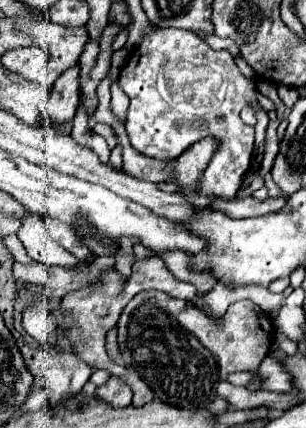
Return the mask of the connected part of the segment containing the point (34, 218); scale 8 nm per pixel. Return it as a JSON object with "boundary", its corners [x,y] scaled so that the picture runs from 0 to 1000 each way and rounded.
{"boundary":[[[92,498],[78,507],[78,521],[59,540],[59,558],[78,568],[85,591],[144,619],[242,624],[255,614],[255,605],[229,586],[163,558],[144,530],[144,507],[131,507],[124,498]]]}

